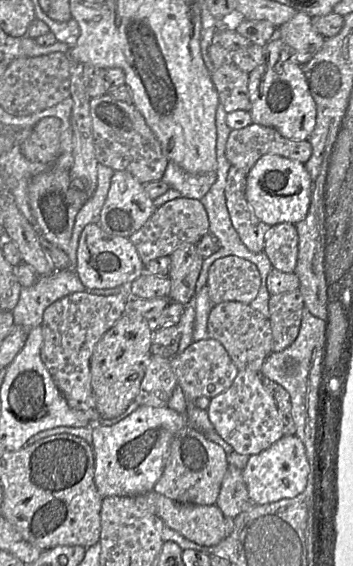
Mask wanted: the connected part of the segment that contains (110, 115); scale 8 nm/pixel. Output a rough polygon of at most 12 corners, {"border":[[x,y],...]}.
{"border":[[108,93],[92,98],[99,164],[142,184],[169,160],[143,115]]}

